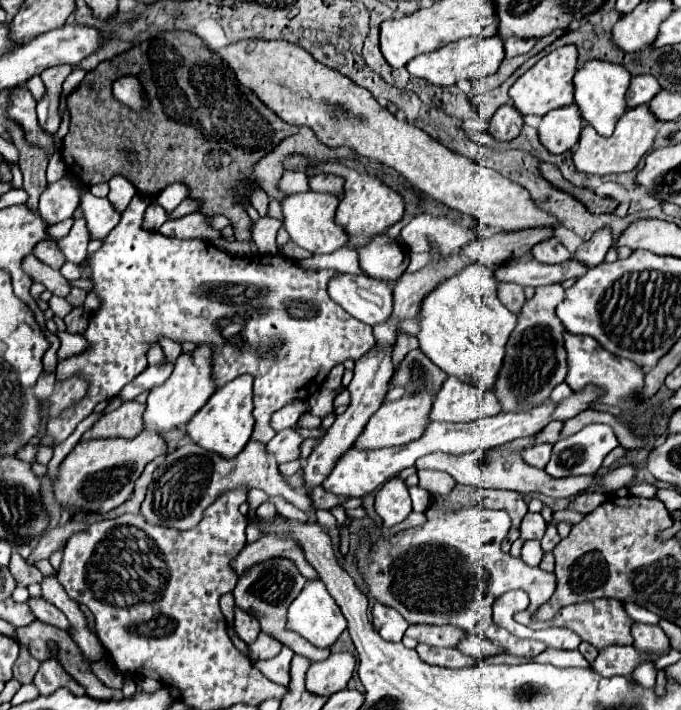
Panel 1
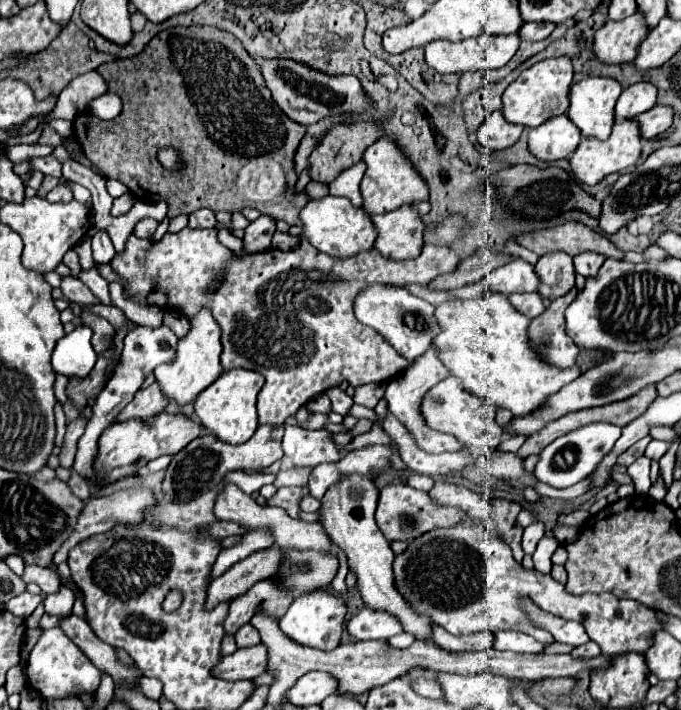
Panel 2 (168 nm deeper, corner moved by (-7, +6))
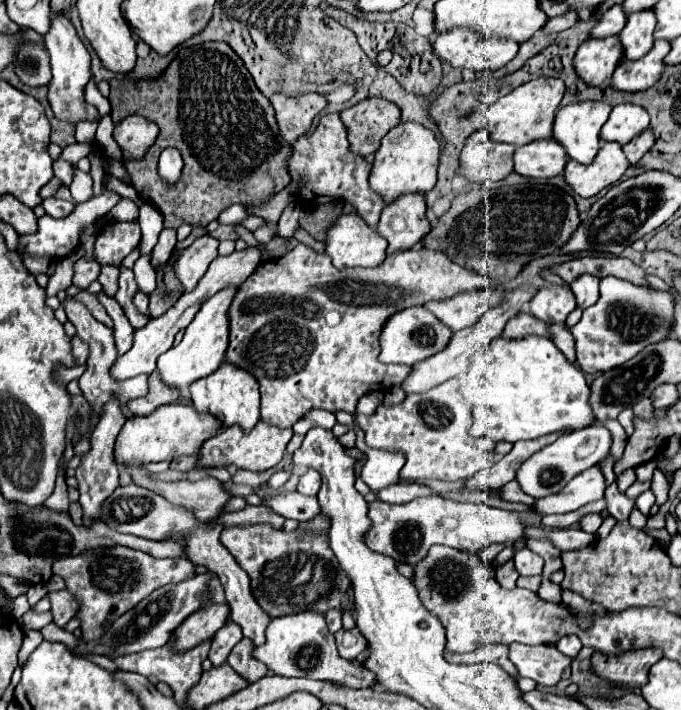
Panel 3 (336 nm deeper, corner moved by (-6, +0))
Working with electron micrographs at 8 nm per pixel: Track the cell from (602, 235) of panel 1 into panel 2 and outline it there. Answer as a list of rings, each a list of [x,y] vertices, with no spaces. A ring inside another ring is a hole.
[[[583,252],[575,258],[575,272],[581,274],[583,278],[595,278],[603,262],[605,262],[605,256],[595,252]]]

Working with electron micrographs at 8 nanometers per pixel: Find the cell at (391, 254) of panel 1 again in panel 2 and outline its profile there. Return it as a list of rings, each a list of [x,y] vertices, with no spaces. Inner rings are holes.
[[[401,206],[399,210],[393,210],[389,214],[381,214],[381,216],[373,216],[373,224],[377,226],[377,240],[375,240],[375,248],[385,254],[385,258],[391,260],[409,260],[419,256],[421,246],[423,246],[423,230],[425,224],[421,222],[415,206]]]

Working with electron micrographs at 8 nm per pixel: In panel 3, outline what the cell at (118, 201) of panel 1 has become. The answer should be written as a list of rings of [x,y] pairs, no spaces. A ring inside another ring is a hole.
[[[110,220],[100,236],[96,238],[94,256],[100,264],[118,264],[122,262],[140,242],[138,222],[116,222]]]

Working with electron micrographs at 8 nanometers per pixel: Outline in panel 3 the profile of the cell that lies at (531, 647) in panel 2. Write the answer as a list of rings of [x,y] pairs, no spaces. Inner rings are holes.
[[[512,644],[508,658],[518,668],[520,676],[532,678],[542,686],[554,686],[560,680],[564,668],[572,662],[572,658],[564,656],[554,646],[524,646]]]

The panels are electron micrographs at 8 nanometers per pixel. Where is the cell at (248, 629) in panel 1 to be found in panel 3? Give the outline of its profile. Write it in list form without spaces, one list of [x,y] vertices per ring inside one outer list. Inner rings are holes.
[[[242,638],[242,640],[232,648],[232,652],[230,652],[228,660],[226,660],[226,662],[228,662],[240,676],[244,676],[248,682],[256,682],[256,680],[260,680],[262,676],[268,674],[268,668],[266,668],[260,660],[256,660],[256,658],[252,656],[254,648],[256,648],[256,646],[254,646],[252,640]]]

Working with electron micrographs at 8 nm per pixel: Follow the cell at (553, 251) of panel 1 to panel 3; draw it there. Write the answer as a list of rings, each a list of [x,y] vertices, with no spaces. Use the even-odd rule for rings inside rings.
[[[546,284],[538,288],[530,300],[530,312],[546,324],[564,322],[566,316],[576,308],[576,296],[566,284]]]

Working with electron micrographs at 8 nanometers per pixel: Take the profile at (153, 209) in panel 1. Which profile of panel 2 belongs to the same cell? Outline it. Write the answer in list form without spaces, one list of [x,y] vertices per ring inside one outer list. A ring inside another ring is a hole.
[[[143,218],[143,220],[139,220],[139,222],[135,224],[135,234],[137,234],[139,238],[151,238],[151,234],[155,232],[155,228],[157,228],[157,220],[153,220],[153,218]]]

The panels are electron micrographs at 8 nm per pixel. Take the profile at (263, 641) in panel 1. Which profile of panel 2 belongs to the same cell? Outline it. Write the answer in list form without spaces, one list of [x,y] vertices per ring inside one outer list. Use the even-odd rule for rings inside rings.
[[[263,644],[251,648],[239,648],[231,656],[221,658],[221,662],[213,668],[213,676],[229,682],[237,680],[253,680],[265,672],[267,666],[267,650]]]

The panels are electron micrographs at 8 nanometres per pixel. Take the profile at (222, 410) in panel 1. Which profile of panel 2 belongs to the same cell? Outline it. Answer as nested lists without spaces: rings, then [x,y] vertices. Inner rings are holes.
[[[227,370],[213,382],[213,386],[205,388],[195,398],[195,414],[203,428],[213,432],[219,440],[227,444],[243,444],[247,442],[257,430],[257,394],[263,388],[263,376],[253,370]]]

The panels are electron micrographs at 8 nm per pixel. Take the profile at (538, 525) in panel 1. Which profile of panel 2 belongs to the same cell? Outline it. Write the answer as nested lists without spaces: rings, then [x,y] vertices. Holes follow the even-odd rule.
[[[539,522],[529,524],[529,526],[525,528],[523,540],[521,540],[523,552],[525,552],[525,554],[533,554],[535,546],[537,546],[537,542],[543,538],[543,534],[545,534],[545,526],[543,526],[543,524],[539,524]]]

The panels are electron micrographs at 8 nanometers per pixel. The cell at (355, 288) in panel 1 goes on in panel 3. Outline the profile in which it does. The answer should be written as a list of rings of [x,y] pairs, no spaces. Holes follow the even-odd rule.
[[[412,306],[412,308],[404,308],[396,314],[392,314],[382,330],[380,330],[380,360],[390,364],[416,364],[416,360],[424,360],[436,352],[440,352],[440,348],[444,348],[444,344],[448,344],[452,336],[452,330],[444,324],[440,324],[440,320],[436,320],[436,316],[432,316],[432,312],[428,312],[424,306]]]

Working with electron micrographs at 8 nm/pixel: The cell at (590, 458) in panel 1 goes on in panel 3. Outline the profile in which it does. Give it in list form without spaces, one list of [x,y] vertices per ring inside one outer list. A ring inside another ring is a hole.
[[[592,424],[582,430],[574,430],[570,434],[560,436],[554,444],[542,448],[540,452],[532,454],[518,470],[516,480],[520,482],[522,490],[534,498],[544,498],[550,494],[560,492],[574,476],[590,468],[592,464],[598,464],[602,458],[610,454],[612,446],[612,434],[602,424]],[[538,494],[538,496],[536,496]]]

